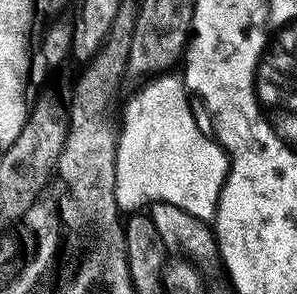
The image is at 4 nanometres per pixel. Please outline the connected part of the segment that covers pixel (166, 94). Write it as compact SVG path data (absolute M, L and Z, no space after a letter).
M162 74L147 84L150 85L143 92L127 102L122 128L120 124L125 175L127 172L134 179L147 201L180 206L180 210L209 221L218 210L222 183L230 173L229 155L217 139L202 133L190 109L188 89L179 77L177 80L174 74Z

